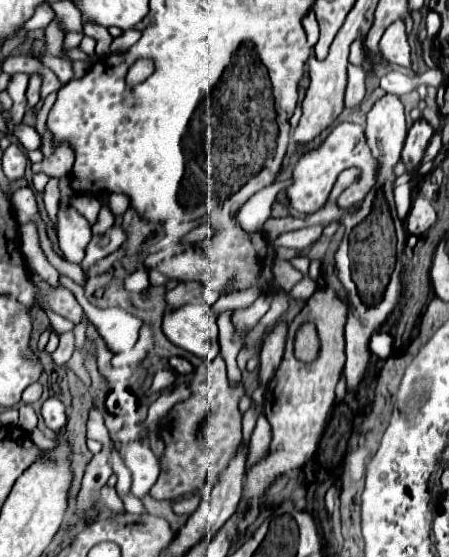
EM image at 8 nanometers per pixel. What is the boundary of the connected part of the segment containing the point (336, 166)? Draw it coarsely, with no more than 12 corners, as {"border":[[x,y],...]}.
{"border":[[340,123],[304,151],[286,187],[304,215],[328,201],[338,173],[362,173],[340,195],[344,209],[376,185],[364,127]]}

